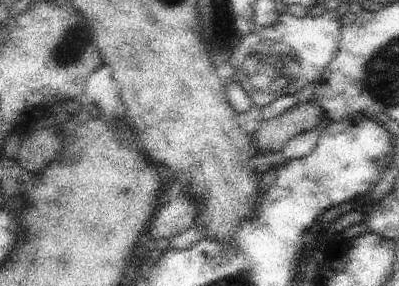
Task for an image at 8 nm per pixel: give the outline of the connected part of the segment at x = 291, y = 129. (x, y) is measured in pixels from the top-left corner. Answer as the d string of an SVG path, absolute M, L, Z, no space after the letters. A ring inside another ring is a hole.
M312 99L299 101L280 117L261 121L260 128L252 135L254 147L259 154L279 152L295 135L314 129L327 116L324 110Z

